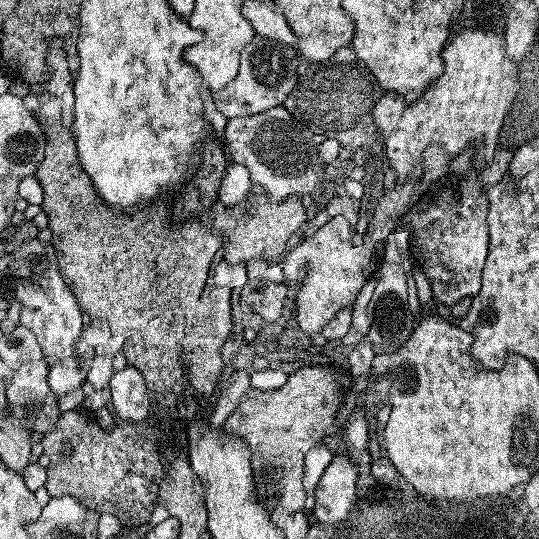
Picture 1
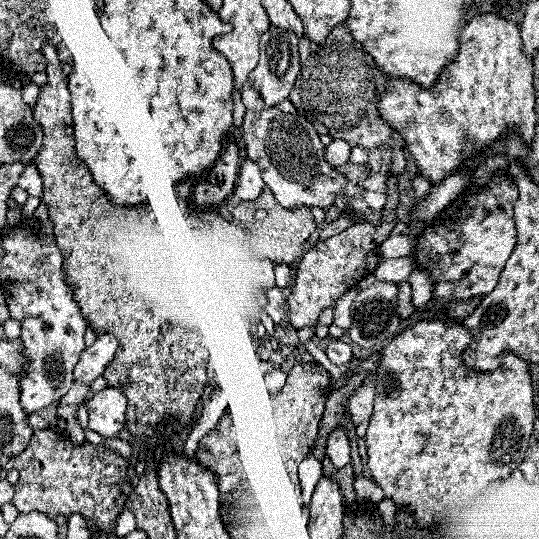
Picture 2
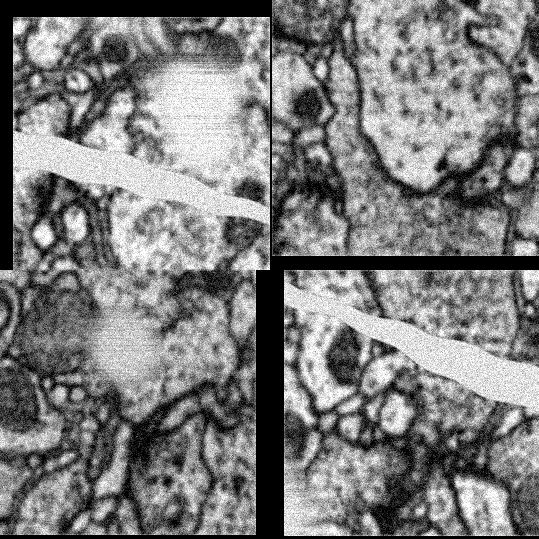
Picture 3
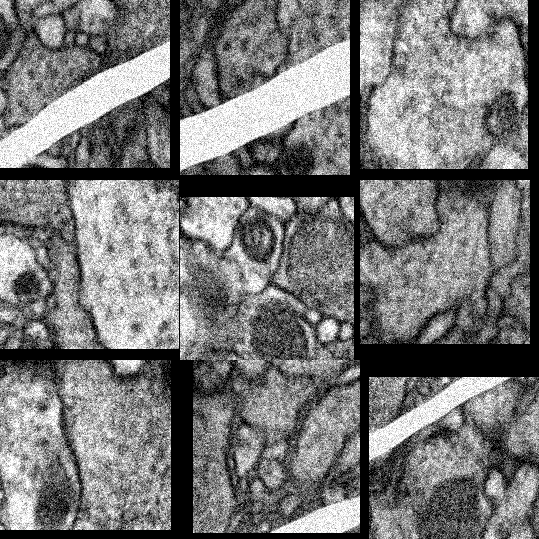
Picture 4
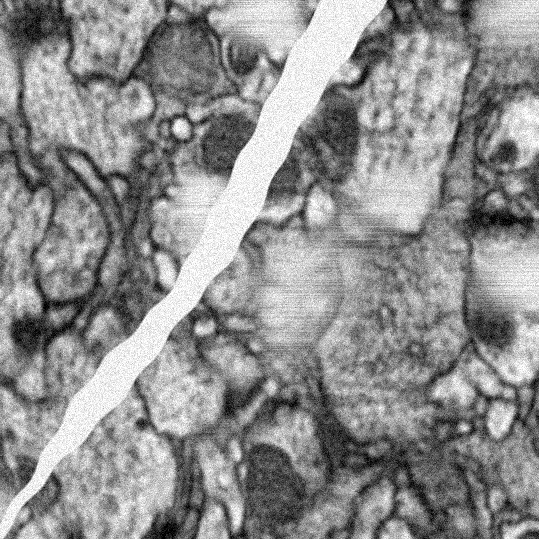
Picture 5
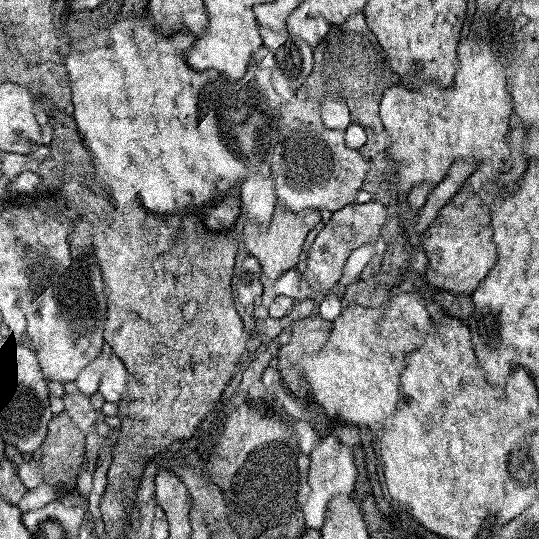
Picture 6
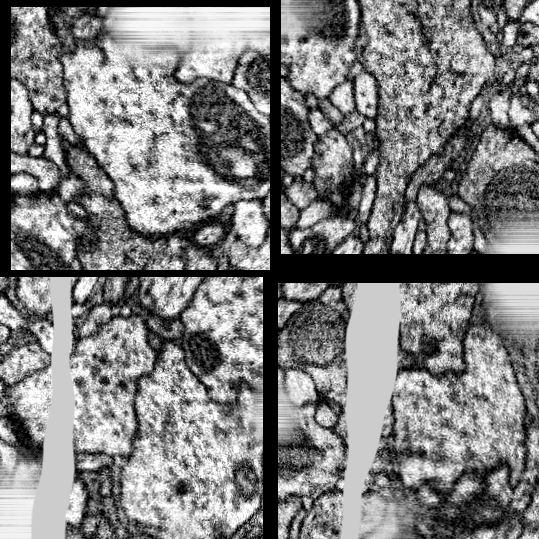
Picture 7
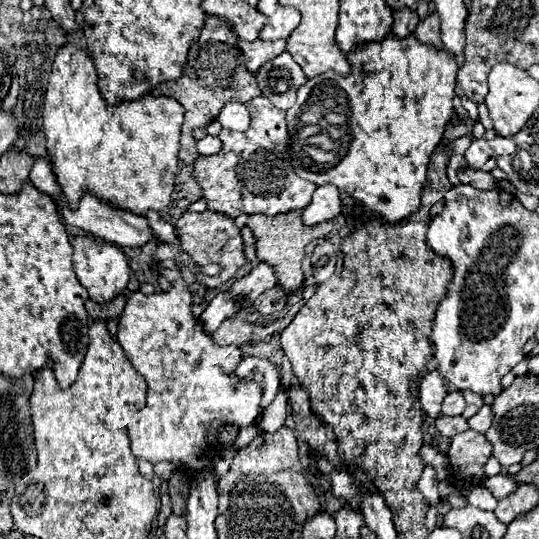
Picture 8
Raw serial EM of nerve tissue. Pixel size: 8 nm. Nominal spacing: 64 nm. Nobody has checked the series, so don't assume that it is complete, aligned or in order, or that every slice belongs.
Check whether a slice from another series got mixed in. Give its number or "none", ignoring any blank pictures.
none

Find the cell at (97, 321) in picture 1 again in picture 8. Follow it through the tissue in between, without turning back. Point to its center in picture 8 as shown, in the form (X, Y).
(453, 403)

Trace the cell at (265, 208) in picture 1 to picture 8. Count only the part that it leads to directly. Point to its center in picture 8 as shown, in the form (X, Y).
(282, 241)

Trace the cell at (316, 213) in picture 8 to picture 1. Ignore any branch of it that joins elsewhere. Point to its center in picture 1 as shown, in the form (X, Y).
(232, 189)

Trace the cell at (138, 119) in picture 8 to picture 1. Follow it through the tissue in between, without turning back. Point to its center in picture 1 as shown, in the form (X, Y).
(474, 93)

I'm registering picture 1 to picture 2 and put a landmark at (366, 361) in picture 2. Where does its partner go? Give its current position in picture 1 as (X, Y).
(387, 358)

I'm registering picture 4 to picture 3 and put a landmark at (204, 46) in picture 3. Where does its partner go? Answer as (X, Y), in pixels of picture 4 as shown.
(276, 152)

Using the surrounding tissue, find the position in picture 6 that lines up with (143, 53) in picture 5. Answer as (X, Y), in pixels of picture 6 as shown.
(389, 61)

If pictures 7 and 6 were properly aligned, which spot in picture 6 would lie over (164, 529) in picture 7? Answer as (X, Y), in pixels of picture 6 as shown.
(425, 514)

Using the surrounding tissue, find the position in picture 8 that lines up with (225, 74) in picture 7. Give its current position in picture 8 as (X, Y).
(311, 70)

